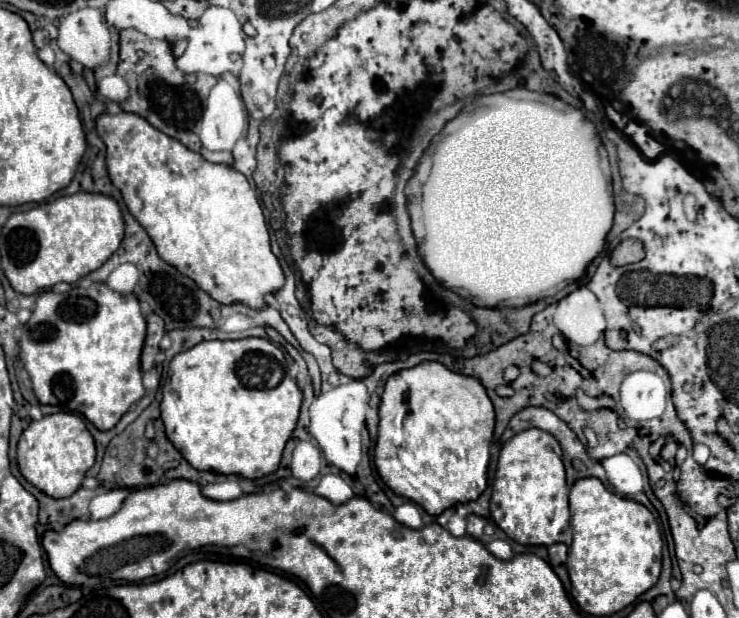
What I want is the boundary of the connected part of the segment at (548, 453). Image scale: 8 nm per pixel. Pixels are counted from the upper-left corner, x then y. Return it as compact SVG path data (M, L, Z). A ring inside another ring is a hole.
M524 429L504 443L498 459L498 471L492 485L490 499L490 517L492 521L520 545L554 545L554 543L572 543L572 535L566 535L570 529L570 511L568 511L568 491L562 459L554 453L552 447L558 447L556 439L542 429Z

